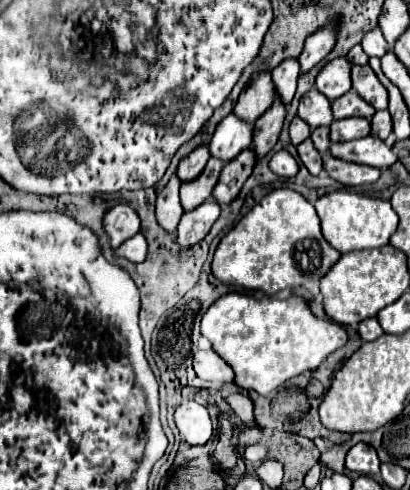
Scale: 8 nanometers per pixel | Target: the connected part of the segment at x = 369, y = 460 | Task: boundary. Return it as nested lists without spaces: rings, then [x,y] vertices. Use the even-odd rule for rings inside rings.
[[[357,442],[347,450],[345,468],[359,474],[379,474],[379,458],[371,444]]]

